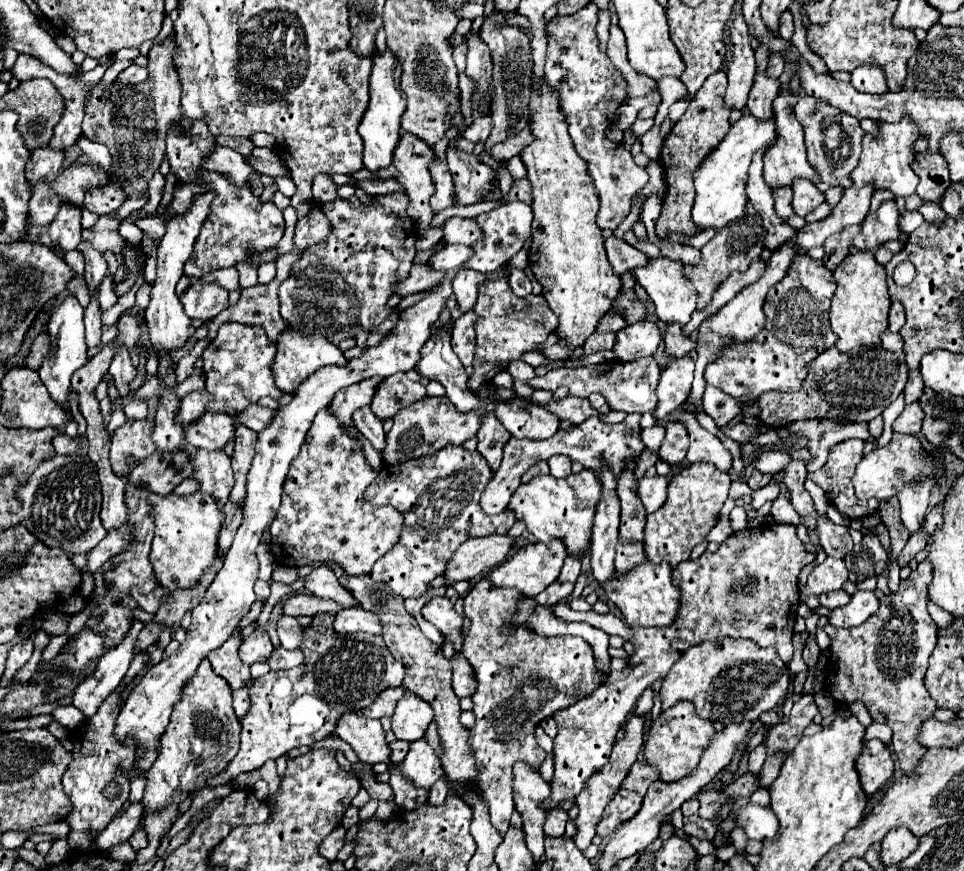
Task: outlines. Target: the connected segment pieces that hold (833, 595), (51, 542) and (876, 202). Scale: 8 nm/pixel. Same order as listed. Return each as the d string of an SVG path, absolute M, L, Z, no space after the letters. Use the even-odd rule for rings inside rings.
M837 590L837 592L829 592L829 594L821 594L821 596L819 596L821 606L831 608L831 610L845 606L849 600L851 600L851 596L849 596L845 590Z
M87 454L55 456L41 462L29 482L17 490L17 498L23 502L23 524L51 548L59 546L67 554L89 552L107 534L99 518L101 484L97 478L97 466Z
M878 190L873 193L872 199L871 199L871 204L870 204L870 209L869 212L875 212L882 202L893 199L893 193L889 192L889 190Z

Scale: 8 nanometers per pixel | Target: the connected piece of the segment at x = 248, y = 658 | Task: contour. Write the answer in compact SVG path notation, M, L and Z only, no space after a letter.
M255 630L249 638L243 640L241 648L239 648L239 658L243 664L251 666L257 662L267 662L269 656L273 652L273 644L267 636L265 630Z

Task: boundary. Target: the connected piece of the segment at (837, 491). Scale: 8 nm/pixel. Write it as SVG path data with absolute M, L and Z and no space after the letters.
M845 440L837 446L831 448L829 452L829 458L825 462L823 468L815 470L815 472L809 472L807 478L811 478L817 486L821 486L827 494L827 500L829 504L833 504L843 516L847 516L849 520L857 520L857 518L863 518L871 512L875 512L879 508L879 502L861 502L855 492L853 492L853 472L855 472L855 466L859 464L859 460L863 458L863 440Z

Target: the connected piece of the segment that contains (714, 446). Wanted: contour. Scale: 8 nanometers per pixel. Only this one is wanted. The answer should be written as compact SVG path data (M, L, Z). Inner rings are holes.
M675 410L667 416L667 422L673 422L673 420L685 420L685 426L687 426L687 432L689 432L689 438L691 438L691 446L689 446L689 452L687 452L687 460L691 464L711 462L711 464L715 464L717 470L723 470L723 472L731 470L731 464L733 464L731 452L727 452L723 442L715 434L707 432L697 422L695 416L681 414L679 410Z

